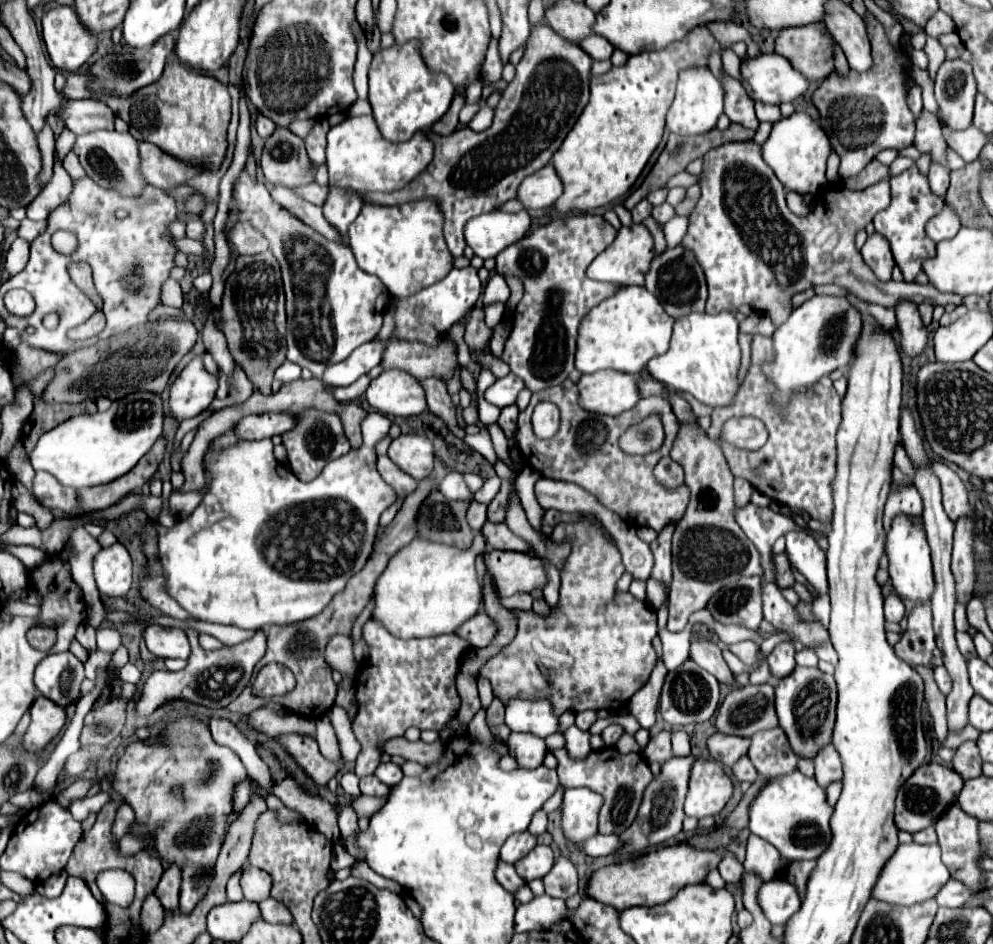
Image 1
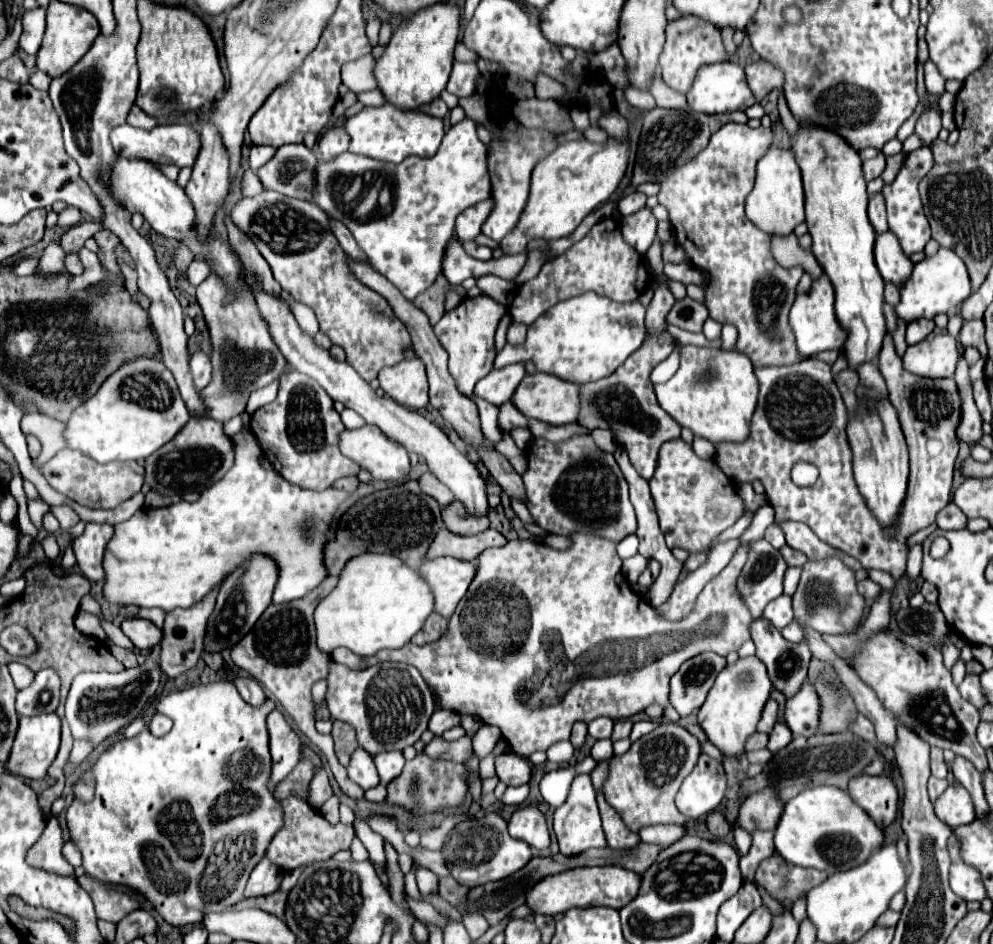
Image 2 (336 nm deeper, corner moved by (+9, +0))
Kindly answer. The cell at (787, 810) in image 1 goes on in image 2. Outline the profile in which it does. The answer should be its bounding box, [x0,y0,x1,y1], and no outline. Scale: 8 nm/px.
[775,786,883,874]

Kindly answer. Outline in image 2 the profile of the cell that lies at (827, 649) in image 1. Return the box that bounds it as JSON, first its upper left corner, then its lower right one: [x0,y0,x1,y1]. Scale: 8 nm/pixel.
[785,684,819,736]

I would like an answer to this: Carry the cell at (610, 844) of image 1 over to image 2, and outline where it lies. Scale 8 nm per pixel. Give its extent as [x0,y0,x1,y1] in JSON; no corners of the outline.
[639,824,687,846]

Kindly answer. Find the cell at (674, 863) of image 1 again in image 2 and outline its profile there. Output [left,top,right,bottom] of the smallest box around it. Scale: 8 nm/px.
[525,866,641,914]

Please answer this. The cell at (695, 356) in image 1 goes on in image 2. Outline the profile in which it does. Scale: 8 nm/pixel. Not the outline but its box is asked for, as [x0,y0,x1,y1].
[655,348,759,444]

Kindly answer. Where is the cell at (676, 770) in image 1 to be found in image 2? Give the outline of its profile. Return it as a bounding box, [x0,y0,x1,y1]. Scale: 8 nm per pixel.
[603,722,699,832]

